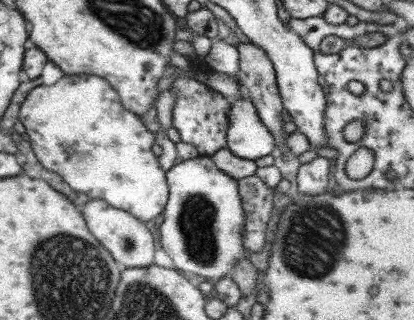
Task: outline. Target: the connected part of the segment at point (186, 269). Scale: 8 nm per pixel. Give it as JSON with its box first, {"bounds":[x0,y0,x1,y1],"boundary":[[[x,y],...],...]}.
{"bounds":[159,156,245,280],"boundary":[[[198,156],[196,158],[183,160],[176,163],[173,167],[166,171],[166,181],[169,187],[169,199],[165,209],[163,209],[163,222],[159,225],[159,237],[161,237],[161,247],[173,261],[173,267],[187,276],[198,276],[207,280],[217,280],[221,277],[230,276],[233,267],[239,261],[245,260],[245,245],[243,244],[243,227],[245,227],[245,210],[243,210],[243,202],[239,196],[238,181],[230,177],[219,166],[215,165],[211,156]]]}

